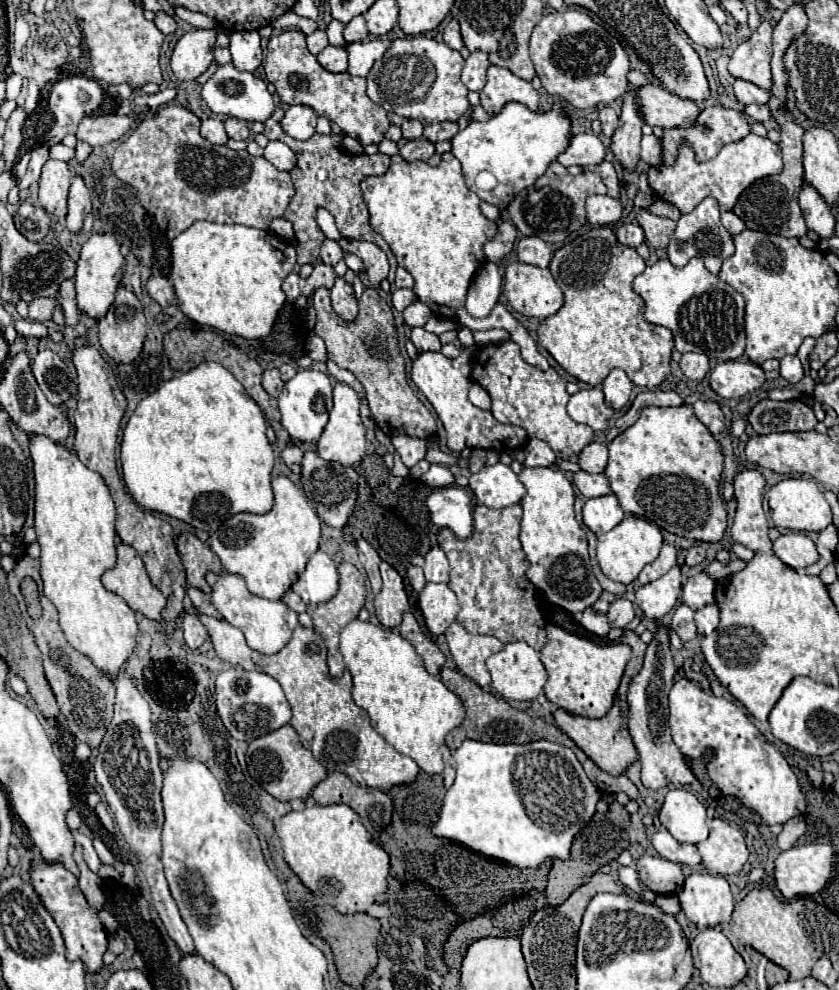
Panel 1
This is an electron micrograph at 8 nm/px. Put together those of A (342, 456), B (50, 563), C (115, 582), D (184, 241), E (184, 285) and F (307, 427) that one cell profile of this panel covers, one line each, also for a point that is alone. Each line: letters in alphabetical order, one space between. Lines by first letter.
A
B
C
D E
F

